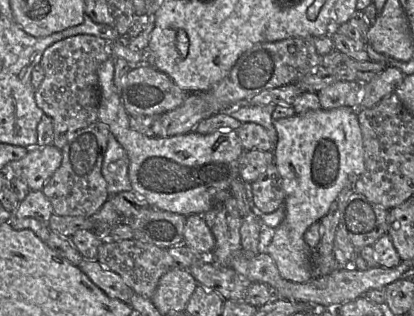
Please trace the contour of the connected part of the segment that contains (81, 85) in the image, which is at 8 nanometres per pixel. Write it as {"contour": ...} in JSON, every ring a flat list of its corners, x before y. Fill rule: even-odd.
{"contour":[[88,34,71,36,50,45,43,53,44,79,35,90,35,101,53,121,53,145,63,149,70,137,98,120,100,87,98,67,110,56,109,42]]}

